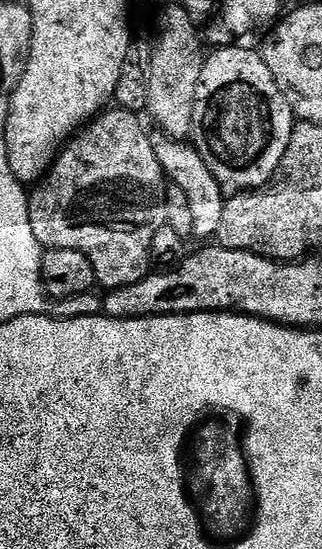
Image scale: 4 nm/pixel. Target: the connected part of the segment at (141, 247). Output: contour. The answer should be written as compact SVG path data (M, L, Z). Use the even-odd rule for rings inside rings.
M119 108L93 118L57 154L56 161L31 191L28 200L30 224L41 247L82 252L90 260L96 281L101 287L104 285L105 291L138 284L138 280L147 276L152 266L150 243L158 228L169 221L168 194L164 191L166 175L160 167L153 139L148 139L143 124L136 118L139 117L133 111Z

